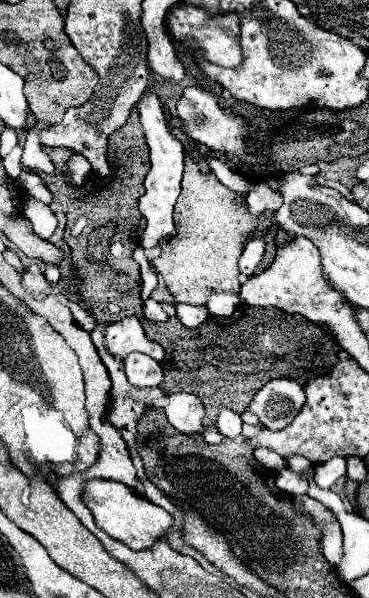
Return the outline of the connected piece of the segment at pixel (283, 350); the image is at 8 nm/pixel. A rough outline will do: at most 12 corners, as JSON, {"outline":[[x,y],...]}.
{"outline":[[237,307],[189,329],[145,321],[171,391],[204,426],[243,413],[271,379],[301,385],[337,341],[301,315]]}

